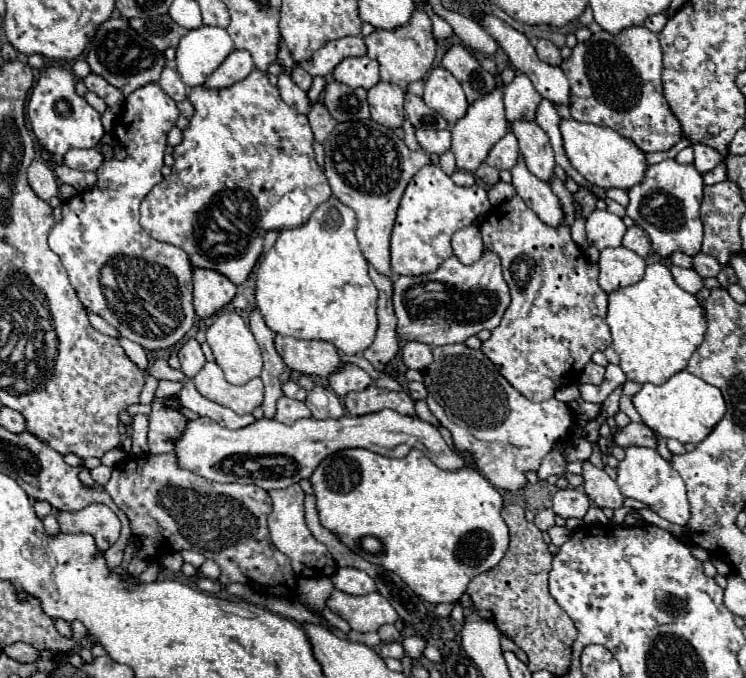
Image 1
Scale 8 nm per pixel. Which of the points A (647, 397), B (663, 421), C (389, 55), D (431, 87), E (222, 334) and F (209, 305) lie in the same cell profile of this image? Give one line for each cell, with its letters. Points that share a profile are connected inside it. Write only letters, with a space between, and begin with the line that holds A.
A B
C
D
E
F

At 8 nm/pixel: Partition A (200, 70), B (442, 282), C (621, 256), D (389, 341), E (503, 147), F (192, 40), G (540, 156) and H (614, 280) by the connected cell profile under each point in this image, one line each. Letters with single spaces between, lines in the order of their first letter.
A F
B
C H
D
E
G

